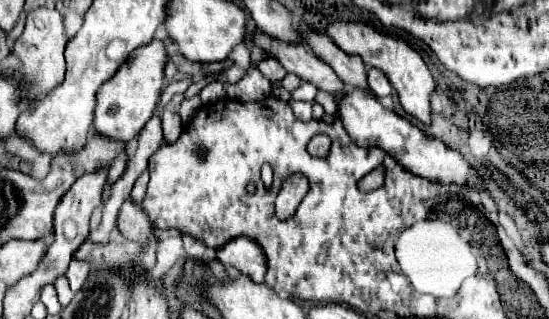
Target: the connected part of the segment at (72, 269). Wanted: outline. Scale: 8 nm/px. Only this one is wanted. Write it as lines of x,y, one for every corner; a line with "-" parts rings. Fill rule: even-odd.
78,259
70,261
70,267
68,267
68,271
66,271
66,279
68,279
70,289
72,289
74,293
80,291
80,287
84,285
84,281
86,281
86,277
88,277
88,271
90,271
90,265
88,265
86,261
78,261

